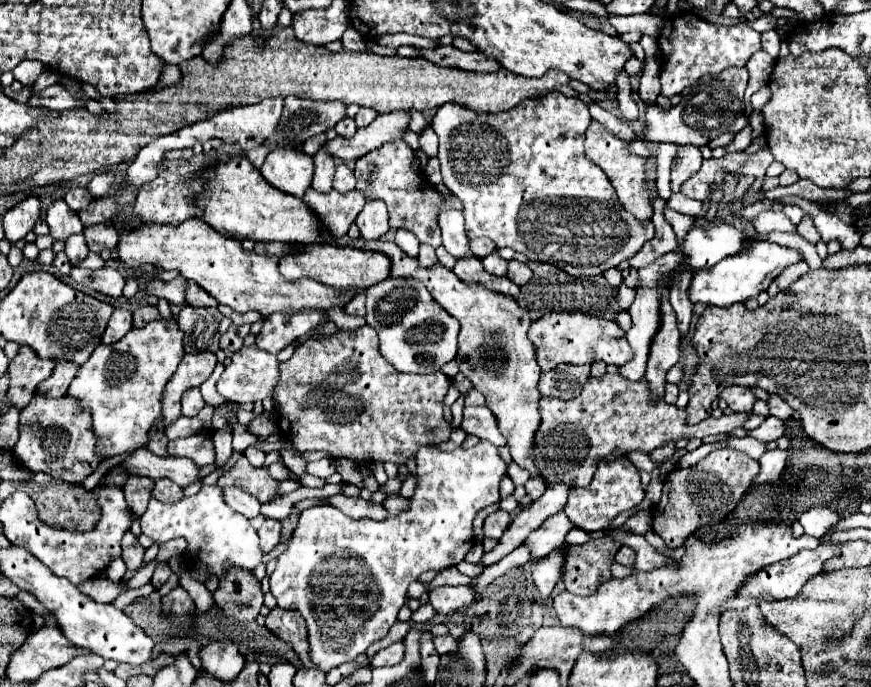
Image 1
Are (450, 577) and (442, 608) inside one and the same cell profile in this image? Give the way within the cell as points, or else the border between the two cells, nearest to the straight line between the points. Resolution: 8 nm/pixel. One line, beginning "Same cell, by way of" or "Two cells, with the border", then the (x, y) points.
Two cells, with the border (429, 591), (434, 590), (439, 586), (455, 587), (469, 585)

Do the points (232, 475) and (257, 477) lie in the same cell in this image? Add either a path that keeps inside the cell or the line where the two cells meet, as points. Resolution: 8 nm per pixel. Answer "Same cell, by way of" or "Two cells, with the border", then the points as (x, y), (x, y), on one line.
Same cell, by way of (245, 473)

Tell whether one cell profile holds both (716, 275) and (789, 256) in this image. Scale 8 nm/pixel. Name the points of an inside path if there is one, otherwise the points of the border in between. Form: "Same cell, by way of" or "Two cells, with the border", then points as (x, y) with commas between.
Same cell, by way of (753, 266)

